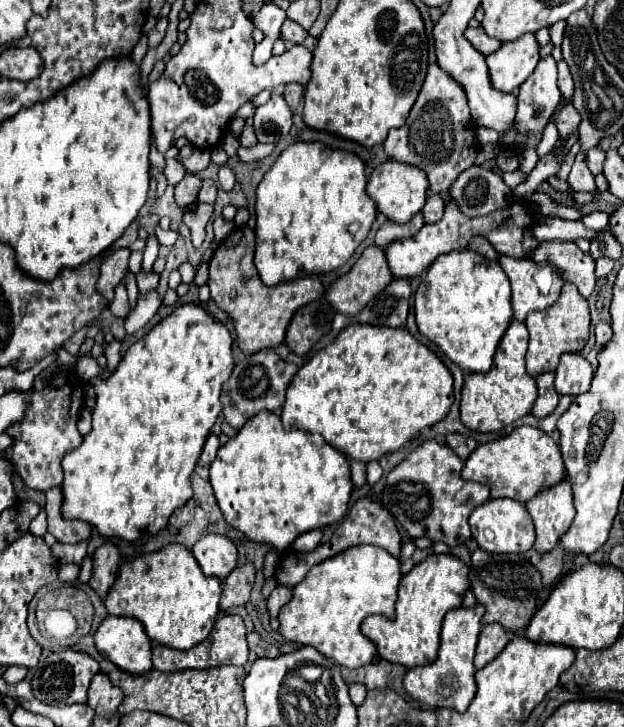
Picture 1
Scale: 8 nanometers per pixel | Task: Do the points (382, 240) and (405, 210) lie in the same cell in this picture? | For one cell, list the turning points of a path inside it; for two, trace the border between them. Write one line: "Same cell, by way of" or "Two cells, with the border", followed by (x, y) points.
Two cells, with the border (387, 220), (397, 222), (397, 224), (405, 224), (405, 222), (409, 222), (415, 214), (421, 211)

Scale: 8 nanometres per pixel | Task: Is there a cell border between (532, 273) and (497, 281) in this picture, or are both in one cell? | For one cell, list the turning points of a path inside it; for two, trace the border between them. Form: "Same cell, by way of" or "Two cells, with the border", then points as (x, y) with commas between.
Two cells, with the border (499, 261), (499, 264), (501, 265), (503, 272), (505, 272), (507, 278), (509, 278), (510, 280), (510, 285), (512, 288), (512, 309), (514, 319)

